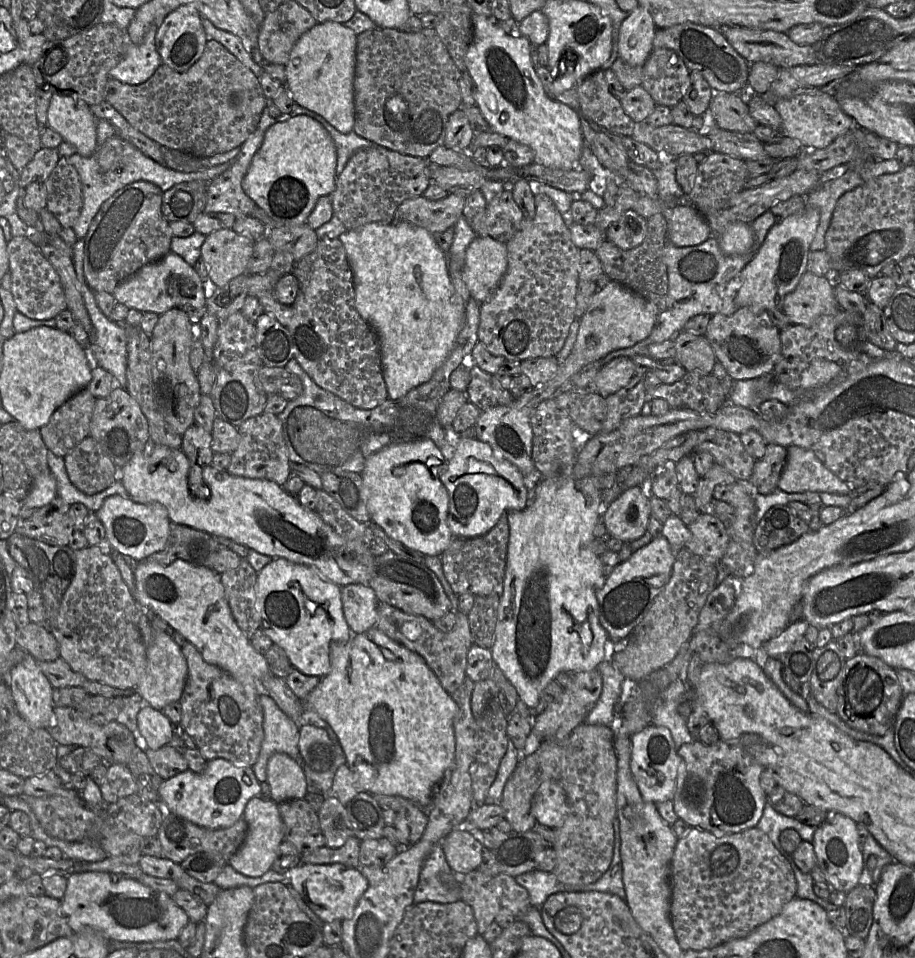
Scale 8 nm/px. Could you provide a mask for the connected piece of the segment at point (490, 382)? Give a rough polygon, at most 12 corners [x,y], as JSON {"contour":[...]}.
{"contour":[[470,362],[467,397],[480,410],[509,405],[510,389]]}

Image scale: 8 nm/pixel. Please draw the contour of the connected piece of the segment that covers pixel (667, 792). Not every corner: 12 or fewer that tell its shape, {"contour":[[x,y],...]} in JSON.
{"contour":[[670,731],[630,738],[630,770],[644,800],[672,801],[682,759]]}

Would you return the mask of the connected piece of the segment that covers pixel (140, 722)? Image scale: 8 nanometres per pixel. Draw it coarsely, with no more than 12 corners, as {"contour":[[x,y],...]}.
{"contour":[[146,706],[137,715],[138,737],[147,749],[168,746],[171,724]]}

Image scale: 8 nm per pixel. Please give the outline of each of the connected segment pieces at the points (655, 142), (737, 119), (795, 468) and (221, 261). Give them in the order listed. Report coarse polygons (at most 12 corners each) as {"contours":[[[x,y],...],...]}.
{"contours":[[[635,122],[633,135],[660,155],[714,150],[711,140],[671,123]],[[714,91],[708,108],[726,130],[759,124],[736,92]],[[787,448],[778,488],[787,493],[853,490],[812,451]],[[232,229],[208,234],[201,258],[223,287],[245,274],[254,240]]]}

